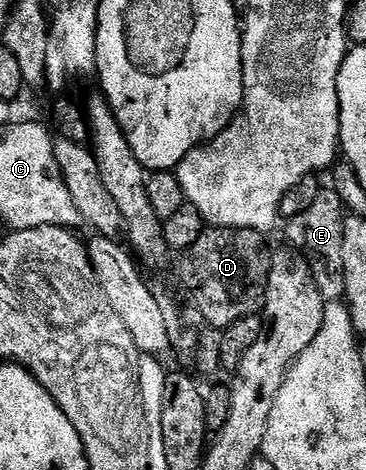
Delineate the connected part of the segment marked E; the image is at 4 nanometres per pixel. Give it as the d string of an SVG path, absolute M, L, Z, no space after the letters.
M323 188L316 201L300 216L289 219L286 238L291 247L305 256L310 271L327 302L337 302L345 295L344 288L344 220L348 216L340 196L333 188Z

